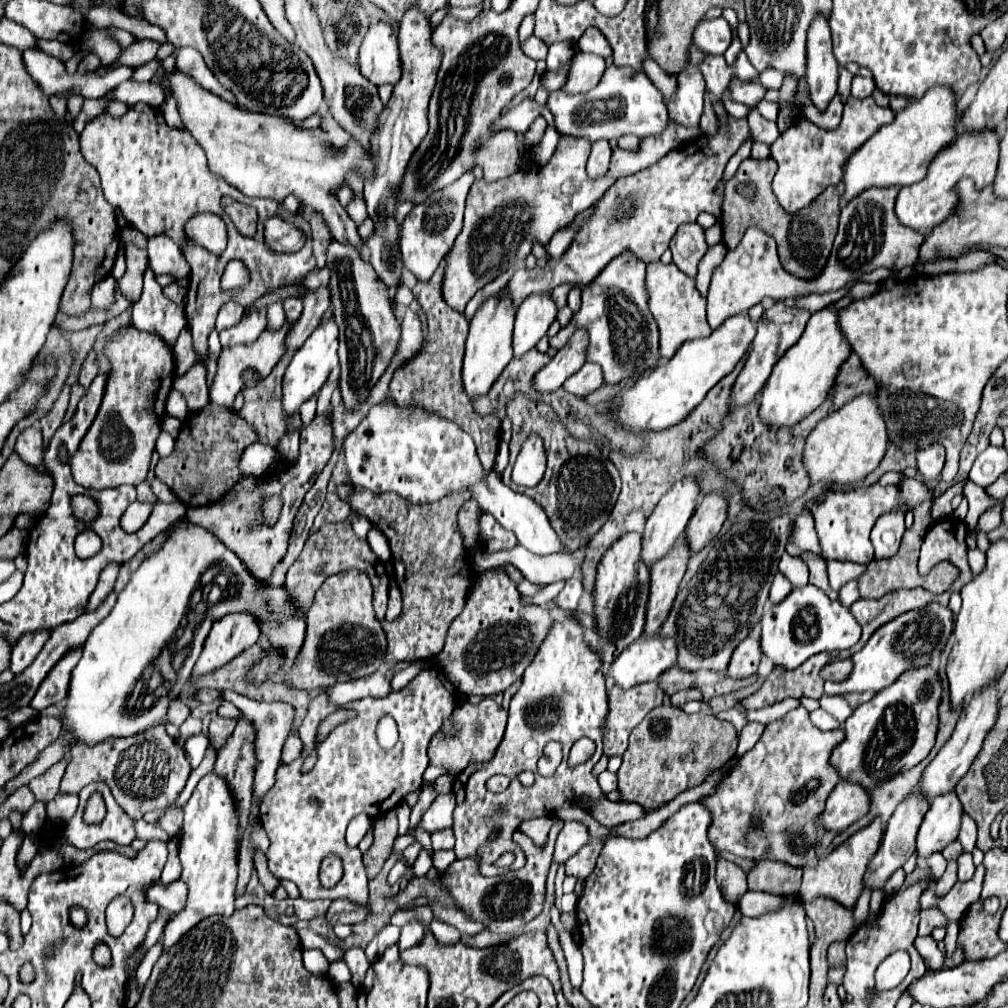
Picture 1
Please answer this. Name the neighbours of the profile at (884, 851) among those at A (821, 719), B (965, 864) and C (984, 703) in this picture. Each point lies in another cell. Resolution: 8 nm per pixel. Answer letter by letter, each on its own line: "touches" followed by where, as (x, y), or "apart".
A: apart
B: apart
C: touches (922, 796)

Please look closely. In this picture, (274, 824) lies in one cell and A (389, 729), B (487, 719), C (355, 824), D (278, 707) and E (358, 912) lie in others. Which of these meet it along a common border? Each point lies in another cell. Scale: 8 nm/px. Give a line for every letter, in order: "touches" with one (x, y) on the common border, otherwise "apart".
A: touches (397, 729)
B: touches (427, 747)
C: touches (346, 828)
D: touches (273, 784)
E: touches (352, 902)

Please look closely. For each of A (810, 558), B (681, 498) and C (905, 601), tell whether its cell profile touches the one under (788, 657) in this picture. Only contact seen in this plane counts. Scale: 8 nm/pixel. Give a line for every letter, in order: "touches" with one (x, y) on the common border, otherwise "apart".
A: touches (823, 591)
B: apart
C: touches (860, 631)

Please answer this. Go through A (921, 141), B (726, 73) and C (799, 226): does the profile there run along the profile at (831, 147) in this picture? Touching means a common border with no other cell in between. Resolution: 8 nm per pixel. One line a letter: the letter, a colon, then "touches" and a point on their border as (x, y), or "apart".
A: touches (860, 146)
B: apart
C: touches (778, 199)

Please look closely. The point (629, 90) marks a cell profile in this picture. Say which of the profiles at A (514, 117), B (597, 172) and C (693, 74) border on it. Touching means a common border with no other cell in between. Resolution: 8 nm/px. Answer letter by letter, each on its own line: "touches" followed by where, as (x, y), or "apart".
A: touches (552, 114)
B: touches (600, 139)
C: touches (667, 109)

